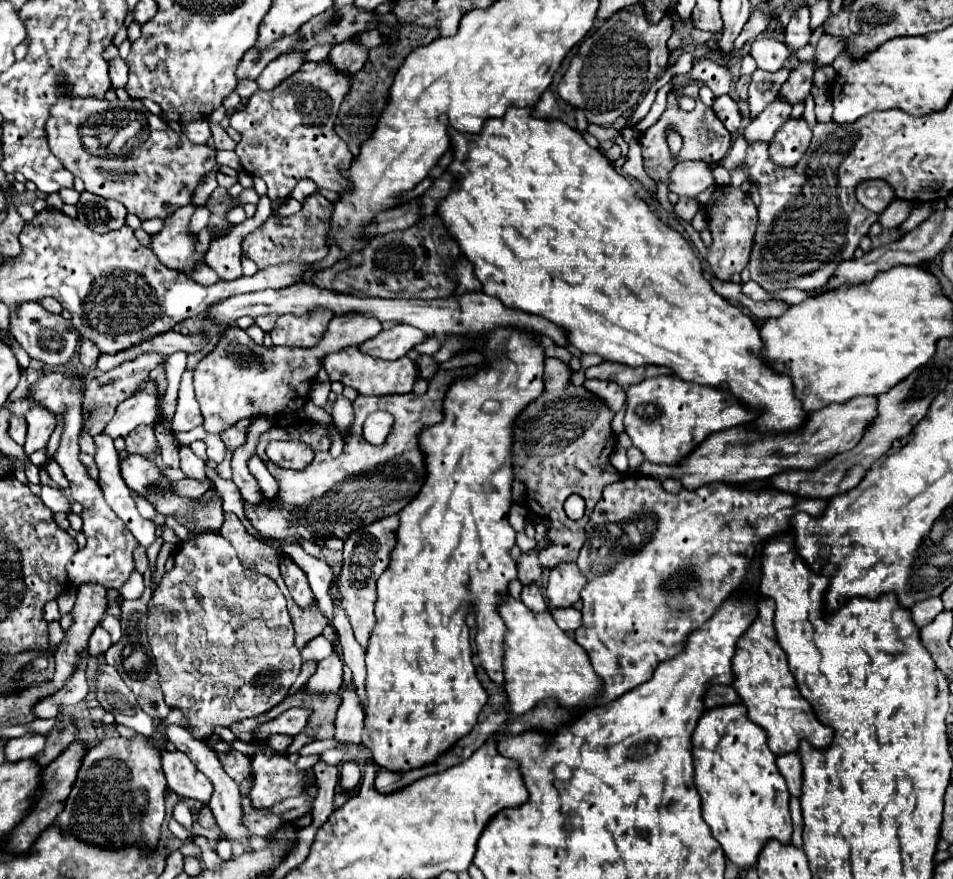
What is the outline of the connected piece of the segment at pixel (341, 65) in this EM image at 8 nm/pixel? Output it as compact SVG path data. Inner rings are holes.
M347 41L347 43L339 43L331 49L329 53L329 63L335 67L335 71L345 73L345 75L353 75L357 73L367 59L367 51L357 47L355 43Z

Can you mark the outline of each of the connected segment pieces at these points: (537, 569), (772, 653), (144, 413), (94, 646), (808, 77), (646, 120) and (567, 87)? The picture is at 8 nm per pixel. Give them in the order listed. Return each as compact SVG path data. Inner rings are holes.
M547 539L543 541L541 547L535 547L535 549L531 551L531 555L521 555L521 559L517 561L519 581L521 581L523 585L527 585L527 583L537 583L537 581L539 581L539 577L541 577L541 573L543 573L543 567L541 567L541 563L539 563L539 559L537 559L537 553L539 553L539 549L543 549L545 545L547 545Z
M761 597L757 601L755 619L737 641L733 657L733 687L747 707L749 719L767 731L767 745L775 755L797 751L801 739L807 739L813 747L823 749L833 741L833 729L819 723L809 701L801 697L795 677L787 667L785 653L775 639L773 611L775 601L771 597Z
M149 383L149 387L145 391L129 397L127 401L123 401L117 407L113 419L105 425L103 435L111 437L111 439L125 437L137 425L153 423L155 411L157 411L157 393L155 393L153 383Z
M97 625L95 631L93 631L93 635L91 635L91 639L89 639L89 655L91 655L97 663L101 663L99 659L103 657L103 653L105 653L109 647L111 647L111 635L109 635L101 625Z
M799 65L791 71L789 79L781 85L779 97L785 99L789 105L797 105L805 101L809 95L809 89L813 85L813 67L811 65Z
M667 85L667 87L661 87L659 91L657 91L657 97L655 97L655 103L651 105L651 111L637 123L637 127L633 129L635 131L635 135L639 135L639 133L643 133L647 127L651 127L659 117L661 117L661 113L665 111L665 99L667 99L667 91L671 89L673 85Z
M643 3L619 9L579 45L577 55L571 59L557 87L561 99L585 109L587 119L597 125L607 125L621 115L629 115L653 79L657 81L665 73L669 63L667 39L673 29L675 19L671 13L665 13L661 21L653 23L647 19Z

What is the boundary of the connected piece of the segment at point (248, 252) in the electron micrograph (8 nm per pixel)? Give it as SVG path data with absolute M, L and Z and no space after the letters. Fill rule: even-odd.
M315 191L303 201L303 207L299 213L291 217L271 215L257 231L249 233L241 243L243 255L255 261L259 269L265 269L271 265L283 265L283 263L307 265L307 263L319 261L329 253L329 243L327 243L329 215L331 215L331 201L327 201L319 191Z

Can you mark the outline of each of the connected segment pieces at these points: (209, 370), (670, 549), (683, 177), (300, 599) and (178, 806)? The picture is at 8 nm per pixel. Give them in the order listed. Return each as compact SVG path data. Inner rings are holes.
M341 315L341 319L331 319L329 329L323 333L321 341L315 347L309 349L297 349L297 347L265 347L257 345L243 329L239 327L227 327L223 335L219 337L215 349L207 353L195 367L195 397L201 405L203 415L203 427L207 433L223 433L225 429L233 427L241 419L253 419L259 415L265 417L279 417L279 415L291 415L297 413L309 399L311 399L311 387L313 381L321 369L321 359L329 353L337 353L351 345L361 345L367 339L375 337L381 331L381 323L377 319L361 319L361 315Z
M627 477L627 479L623 479L623 481L617 481L617 483L607 485L607 487L603 489L603 495L601 495L599 503L595 505L595 509L593 509L593 513L591 513L591 519L589 519L587 527L585 527L587 539L585 539L583 549L581 549L581 553L579 553L579 559L577 559L577 565L579 565L581 573L587 577L587 585L585 585L583 591L581 591L581 601L583 601L583 609L581 609L581 613L583 613L583 625L575 631L575 641L589 653L589 659L591 659L591 665L593 665L595 673L605 681L605 689L603 689L603 693L601 693L601 697L599 697L599 703L603 705L603 703L609 703L609 701L619 699L623 693L627 693L627 691L635 689L637 685L645 683L645 681L653 675L655 667L657 667L661 661L679 655L679 653L685 649L685 645L687 645L687 637L689 637L693 631L701 629L701 627L715 615L715 611L721 607L721 603L727 601L729 595L743 583L745 573L747 573L747 567L749 567L749 561L751 561L751 557L753 557L757 545L759 545L763 539L771 537L771 535L785 533L785 531L787 531L787 525L789 525L789 521L791 521L791 517L793 517L795 513L805 511L805 513L817 517L817 515L823 513L823 507L825 507L825 505L827 505L827 499L801 499L801 497L797 499L797 497L793 497L793 495L789 495L789 493L773 491L771 487L769 487L769 489L761 489L761 491L747 491L747 489L737 487L737 485L711 483L711 485L701 485L701 487L695 489L695 491L685 491L685 489L683 489L679 495L669 495L669 493L663 491L661 483L657 483L657 481L653 481L653 479L645 479L645 477ZM627 525L631 525L633 529L637 529L637 535L635 535L635 531L631 531L631 527L629 527L629 529L627 529L627 531L629 531L627 537L620 539L623 534L622 527L627 527Z
M685 161L673 167L669 177L669 191L685 197L697 197L709 187L717 187L711 163L707 161Z
M283 555L281 559L281 575L285 579L285 585L289 587L289 593L293 597L293 601L299 605L299 607L313 607L317 603L311 587L309 587L309 581L305 577L305 573L293 563L293 559L289 555Z
M179 799L179 801L175 803L175 807L173 807L173 817L177 819L177 823L181 823L185 829L191 831L191 837L189 837L189 839L193 839L193 819L191 819L191 811L189 811L189 807L187 807L187 803L185 803L183 799Z

